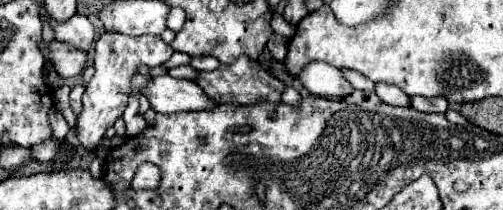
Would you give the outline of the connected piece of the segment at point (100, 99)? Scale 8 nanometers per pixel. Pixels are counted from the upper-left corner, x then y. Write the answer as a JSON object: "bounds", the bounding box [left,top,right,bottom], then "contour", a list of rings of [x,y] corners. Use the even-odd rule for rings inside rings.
{"bounds":[78,32,174,150],"contour":[[[102,32],[94,46],[94,66],[96,74],[92,76],[90,84],[86,86],[82,104],[84,110],[78,116],[78,138],[84,148],[94,150],[100,144],[100,138],[104,136],[106,128],[116,122],[118,116],[122,116],[124,108],[128,106],[128,100],[132,96],[130,82],[138,74],[142,66],[160,66],[172,58],[174,50],[172,46],[165,44],[160,36],[142,35],[132,38],[126,34],[108,34]]]}

